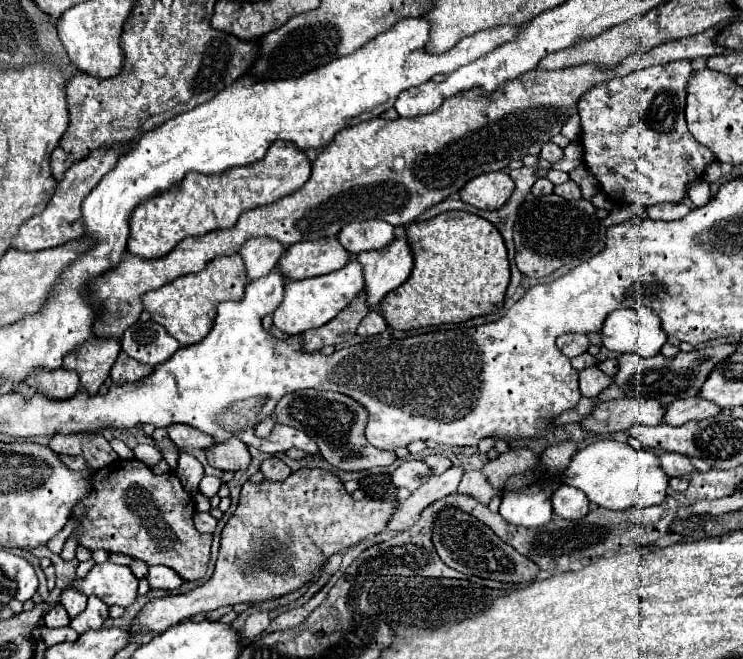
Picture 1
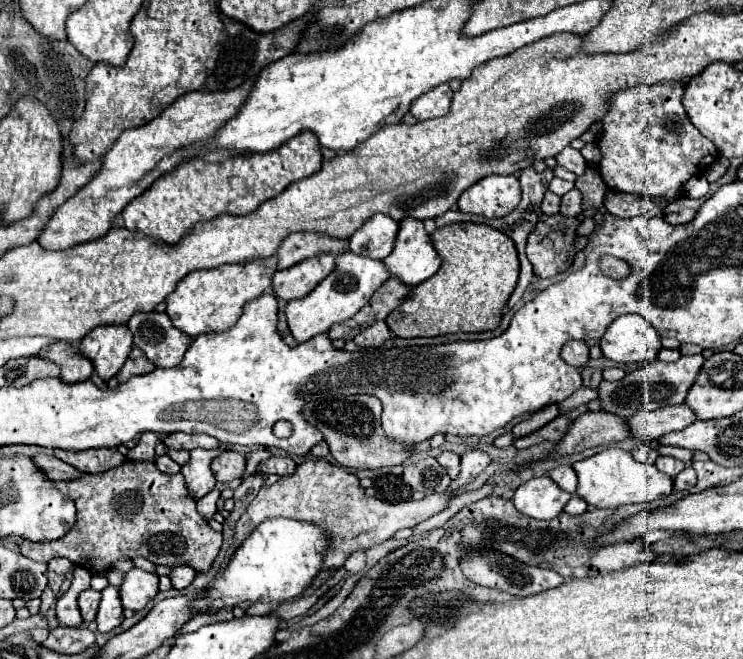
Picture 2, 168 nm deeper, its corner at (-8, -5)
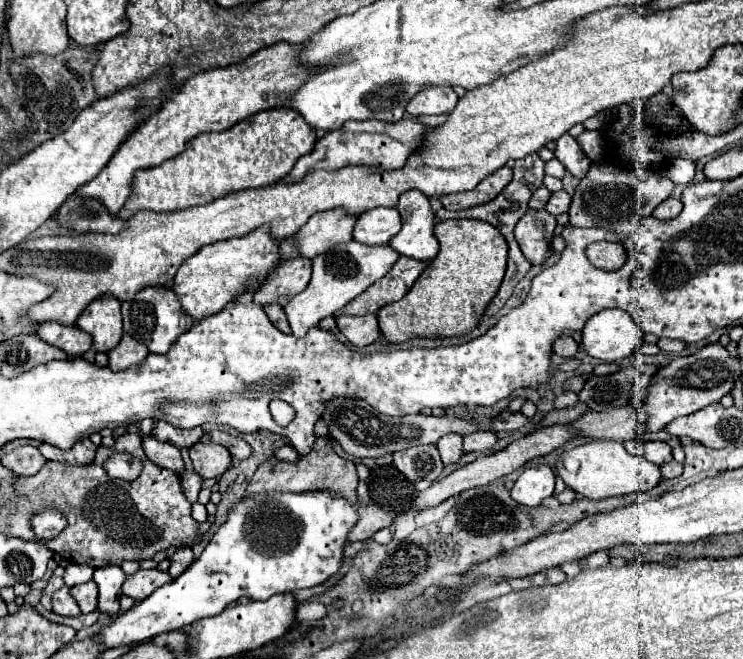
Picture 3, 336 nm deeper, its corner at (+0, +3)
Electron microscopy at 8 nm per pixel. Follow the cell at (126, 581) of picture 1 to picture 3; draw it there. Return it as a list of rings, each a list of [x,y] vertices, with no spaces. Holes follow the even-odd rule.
[[[157,568],[151,570],[137,570],[135,574],[127,576],[125,584],[123,584],[123,594],[131,596],[133,600],[145,600],[147,596],[151,596],[157,588],[161,588],[163,584],[171,582],[171,576],[167,572],[161,572]]]

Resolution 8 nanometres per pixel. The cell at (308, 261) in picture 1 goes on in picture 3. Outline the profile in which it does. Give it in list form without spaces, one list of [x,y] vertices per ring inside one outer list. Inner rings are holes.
[[[291,258],[275,266],[271,276],[259,286],[253,294],[253,300],[259,304],[279,304],[285,306],[295,294],[307,288],[311,278],[311,260],[309,258]]]

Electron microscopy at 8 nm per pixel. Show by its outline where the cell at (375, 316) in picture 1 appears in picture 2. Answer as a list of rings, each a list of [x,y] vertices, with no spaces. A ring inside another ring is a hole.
[[[381,320],[381,322],[375,322],[371,324],[369,328],[365,328],[363,332],[359,332],[353,342],[361,348],[377,348],[381,344],[385,344],[385,340],[391,338],[391,330],[387,328],[387,324]]]

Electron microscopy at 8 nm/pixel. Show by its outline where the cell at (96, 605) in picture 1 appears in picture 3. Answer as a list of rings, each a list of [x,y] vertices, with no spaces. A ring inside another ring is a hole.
[[[103,566],[95,570],[93,580],[99,586],[97,610],[109,616],[119,614],[119,596],[121,596],[121,586],[125,582],[123,570],[119,566]]]

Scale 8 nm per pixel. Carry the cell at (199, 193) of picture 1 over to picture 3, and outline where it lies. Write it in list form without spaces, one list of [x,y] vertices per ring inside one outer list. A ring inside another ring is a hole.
[[[283,108],[257,112],[255,116],[241,120],[225,132],[199,134],[187,142],[187,148],[179,156],[159,164],[157,168],[139,170],[139,174],[135,174],[133,192],[125,206],[119,210],[119,218],[127,220],[137,210],[185,210],[245,188],[275,184],[291,172],[293,164],[301,156],[313,152],[315,140],[315,130],[307,126],[303,116]]]

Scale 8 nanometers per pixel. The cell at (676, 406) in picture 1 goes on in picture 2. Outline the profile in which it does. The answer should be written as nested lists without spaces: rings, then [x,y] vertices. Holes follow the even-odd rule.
[[[679,404],[679,406],[659,408],[655,412],[637,412],[635,416],[627,418],[627,426],[633,438],[639,438],[643,442],[653,442],[673,430],[683,430],[695,420],[697,420],[695,414],[685,404]]]

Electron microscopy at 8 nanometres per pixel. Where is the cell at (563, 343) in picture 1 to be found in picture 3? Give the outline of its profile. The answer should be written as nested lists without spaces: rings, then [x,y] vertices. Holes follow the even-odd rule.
[[[563,334],[553,342],[553,352],[565,358],[573,358],[577,354],[577,348],[579,348],[577,342],[569,334]]]

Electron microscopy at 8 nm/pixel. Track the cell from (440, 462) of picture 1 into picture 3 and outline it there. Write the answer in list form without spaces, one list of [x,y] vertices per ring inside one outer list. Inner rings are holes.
[[[447,434],[447,436],[443,436],[443,438],[439,440],[437,450],[439,450],[441,460],[443,460],[445,466],[459,462],[459,458],[463,456],[461,444],[463,444],[463,438],[461,438],[459,434]]]

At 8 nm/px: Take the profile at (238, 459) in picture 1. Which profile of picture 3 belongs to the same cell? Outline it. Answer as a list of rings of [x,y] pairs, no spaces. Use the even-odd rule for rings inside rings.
[[[197,442],[189,448],[195,472],[203,478],[219,478],[231,466],[231,454],[225,446]]]

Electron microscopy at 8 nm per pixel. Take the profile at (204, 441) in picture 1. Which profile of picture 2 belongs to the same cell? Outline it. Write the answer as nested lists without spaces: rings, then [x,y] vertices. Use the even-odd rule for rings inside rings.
[[[169,434],[165,436],[165,446],[173,450],[195,450],[195,448],[217,448],[219,440],[207,434]]]

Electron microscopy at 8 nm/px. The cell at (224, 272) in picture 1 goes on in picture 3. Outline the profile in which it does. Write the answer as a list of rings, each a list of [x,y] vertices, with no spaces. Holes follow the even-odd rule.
[[[253,230],[243,238],[203,246],[203,250],[187,258],[173,278],[173,292],[185,314],[189,314],[193,320],[203,320],[243,296],[247,288],[259,284],[277,262],[279,244],[267,238],[267,230]]]

